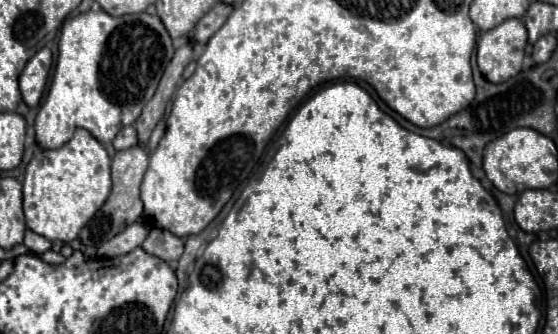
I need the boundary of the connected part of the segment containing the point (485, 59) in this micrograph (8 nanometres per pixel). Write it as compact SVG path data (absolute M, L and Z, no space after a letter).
M507 19L481 35L477 65L485 79L503 83L521 71L527 45L527 29L521 19Z

